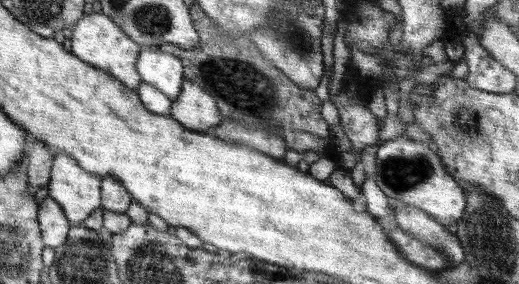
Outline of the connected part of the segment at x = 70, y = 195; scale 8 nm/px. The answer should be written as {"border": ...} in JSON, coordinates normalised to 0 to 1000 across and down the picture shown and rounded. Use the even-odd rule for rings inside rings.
{"border":[[[116,539],[104,549],[96,606],[96,630],[91,644],[94,690],[116,718],[127,771],[143,799],[162,775],[189,729],[195,729],[195,630],[187,609],[162,602],[145,560],[133,546]]]}

